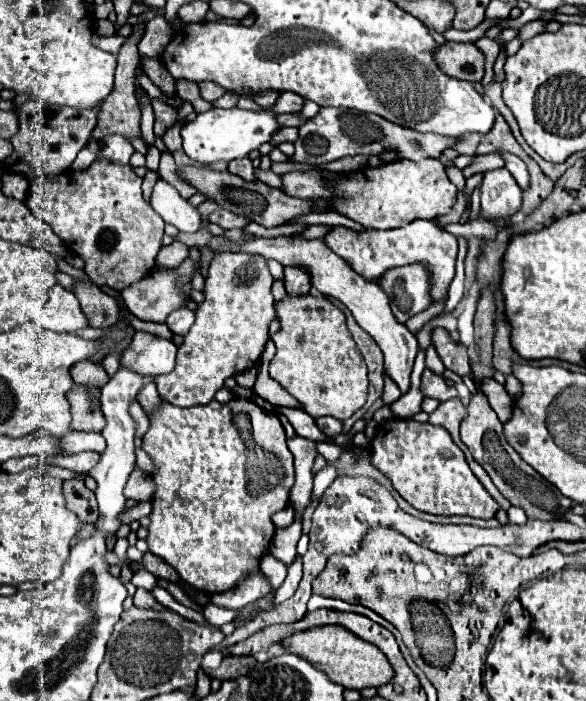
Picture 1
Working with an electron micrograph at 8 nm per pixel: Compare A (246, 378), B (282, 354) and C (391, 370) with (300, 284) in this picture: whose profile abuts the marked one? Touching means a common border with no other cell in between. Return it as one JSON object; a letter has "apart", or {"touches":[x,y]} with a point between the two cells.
{"A":"apart","B":{"touches":[298,295]},"C":{"touches":[304,271]}}

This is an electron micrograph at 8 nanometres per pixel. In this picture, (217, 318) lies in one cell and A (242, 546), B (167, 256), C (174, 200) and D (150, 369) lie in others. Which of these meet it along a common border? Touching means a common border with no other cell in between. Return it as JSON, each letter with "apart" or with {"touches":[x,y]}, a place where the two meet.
{"A":{"touches":[186,406]},"B":"apart","C":"apart","D":{"touches":[172,368]}}

